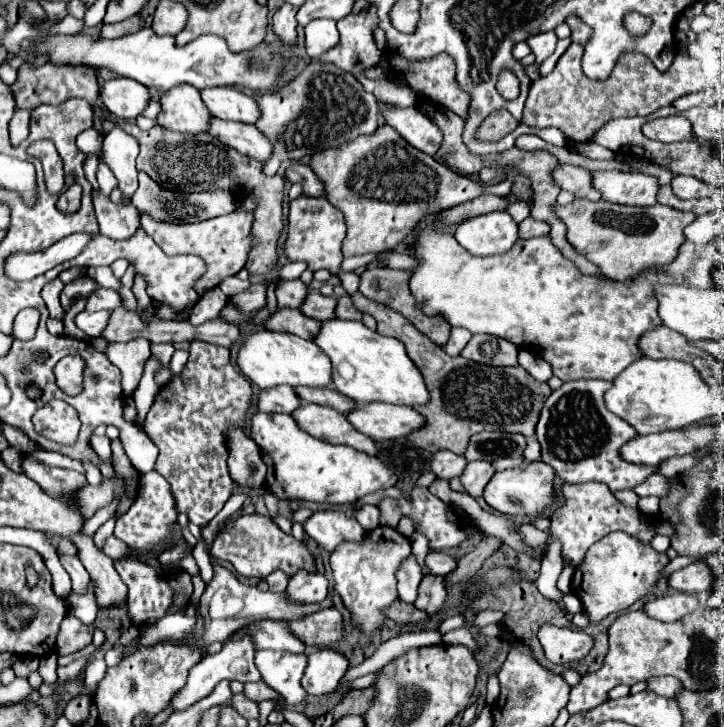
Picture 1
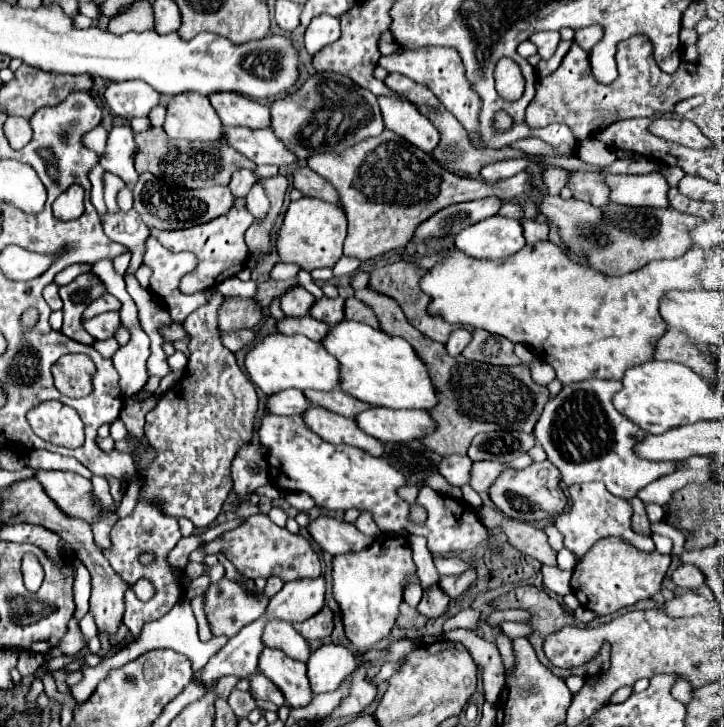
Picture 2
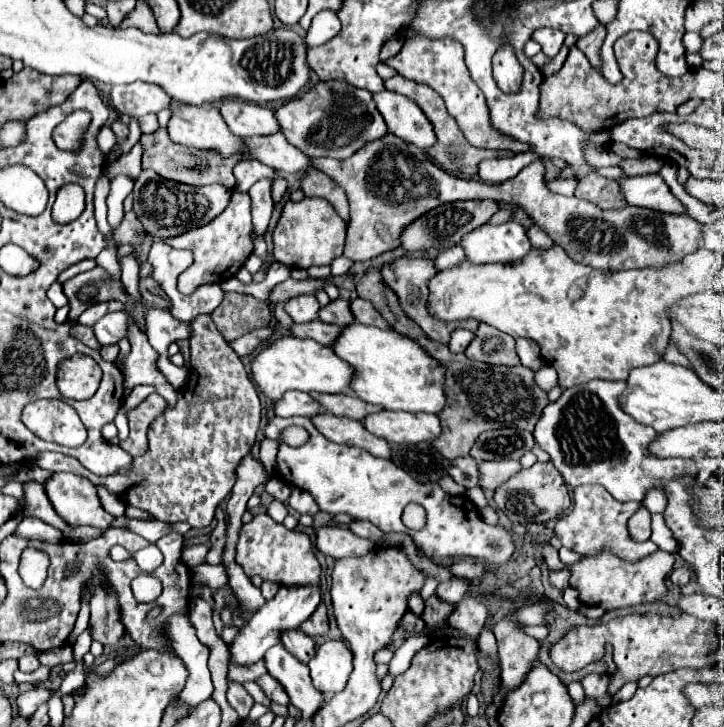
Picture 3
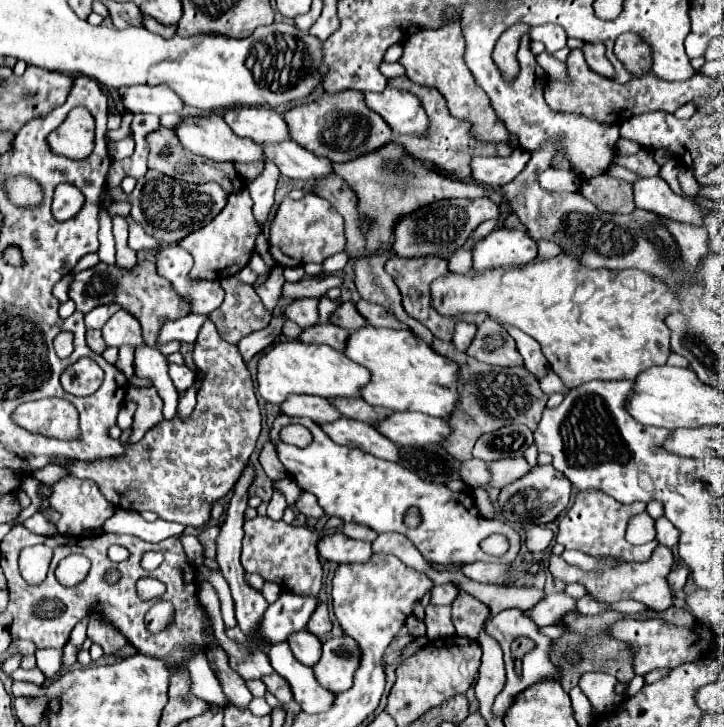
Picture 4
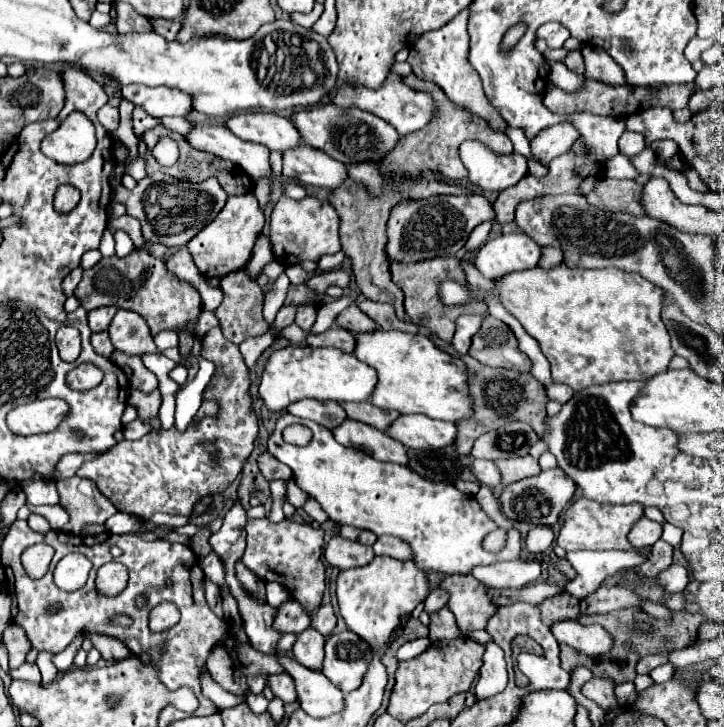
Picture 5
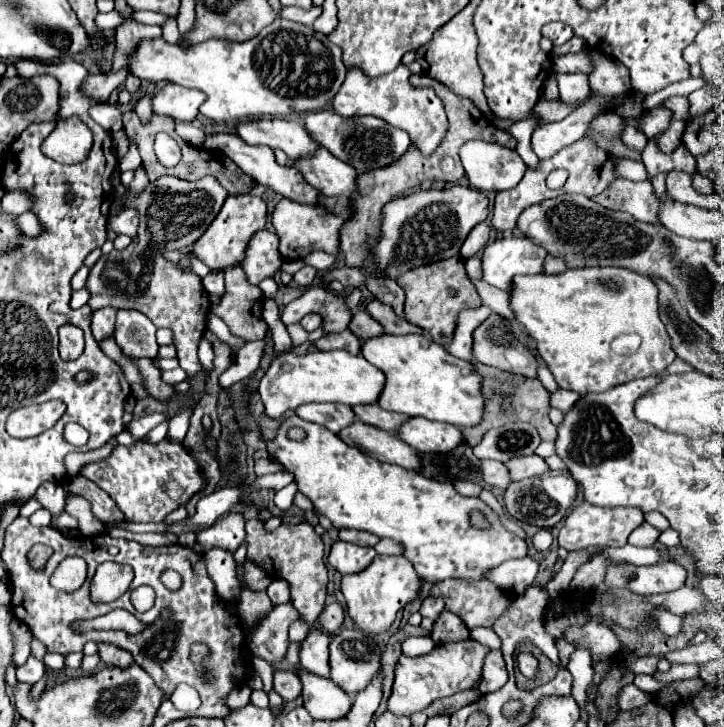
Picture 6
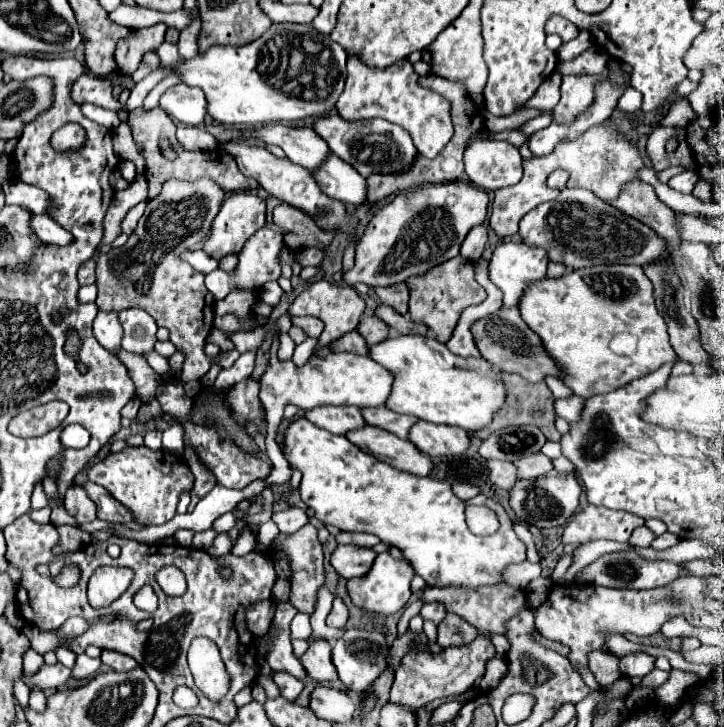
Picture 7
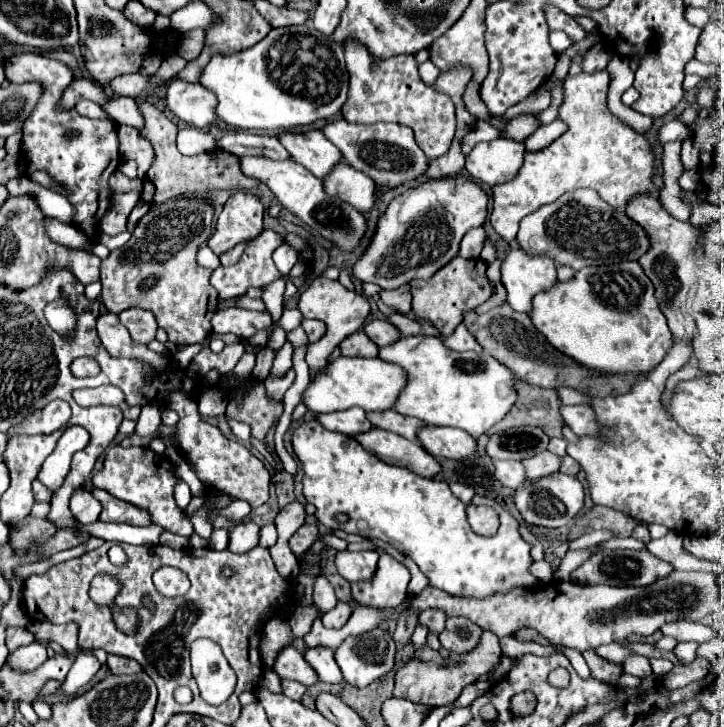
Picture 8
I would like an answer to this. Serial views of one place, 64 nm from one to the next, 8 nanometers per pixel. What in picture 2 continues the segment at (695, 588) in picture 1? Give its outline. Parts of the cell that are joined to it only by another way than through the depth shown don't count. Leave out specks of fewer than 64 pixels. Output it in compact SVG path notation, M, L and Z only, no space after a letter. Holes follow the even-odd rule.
M682 564L674 570L672 574L672 580L676 586L680 588L686 588L686 590L698 590L704 584L704 574L700 574L700 568L692 566L692 564Z

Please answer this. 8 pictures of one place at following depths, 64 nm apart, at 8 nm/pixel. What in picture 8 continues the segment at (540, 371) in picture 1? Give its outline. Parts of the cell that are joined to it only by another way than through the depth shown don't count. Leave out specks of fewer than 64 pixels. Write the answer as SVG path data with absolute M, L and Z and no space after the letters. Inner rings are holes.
M576 404L576 406L560 406L560 414L564 422L578 434L578 436L598 436L600 426L594 420L592 408L588 404Z

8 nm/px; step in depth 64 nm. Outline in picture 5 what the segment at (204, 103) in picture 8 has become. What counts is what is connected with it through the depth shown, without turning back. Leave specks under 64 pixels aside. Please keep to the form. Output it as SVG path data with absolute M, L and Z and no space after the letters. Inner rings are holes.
M130 84L130 86L122 86L120 92L122 98L130 100L134 106L142 106L154 118L186 116L192 110L190 96L180 90L172 90L168 86L148 88L148 86Z

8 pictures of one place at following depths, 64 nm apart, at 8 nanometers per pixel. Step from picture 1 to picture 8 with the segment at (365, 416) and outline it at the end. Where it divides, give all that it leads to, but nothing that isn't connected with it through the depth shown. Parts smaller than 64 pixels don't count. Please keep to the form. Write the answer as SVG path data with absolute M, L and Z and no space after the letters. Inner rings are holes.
M424 426L420 428L416 438L424 446L424 450L436 458L462 460L472 458L476 452L476 440L460 428Z

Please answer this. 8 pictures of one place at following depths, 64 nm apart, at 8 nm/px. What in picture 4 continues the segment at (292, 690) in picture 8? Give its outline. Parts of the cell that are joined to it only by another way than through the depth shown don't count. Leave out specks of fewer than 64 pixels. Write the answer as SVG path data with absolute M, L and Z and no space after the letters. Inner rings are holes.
M278 674L262 676L262 682L266 684L266 690L278 698L278 702L280 702L280 704L288 704L288 702L292 702L290 686L288 686L288 684L278 676Z

